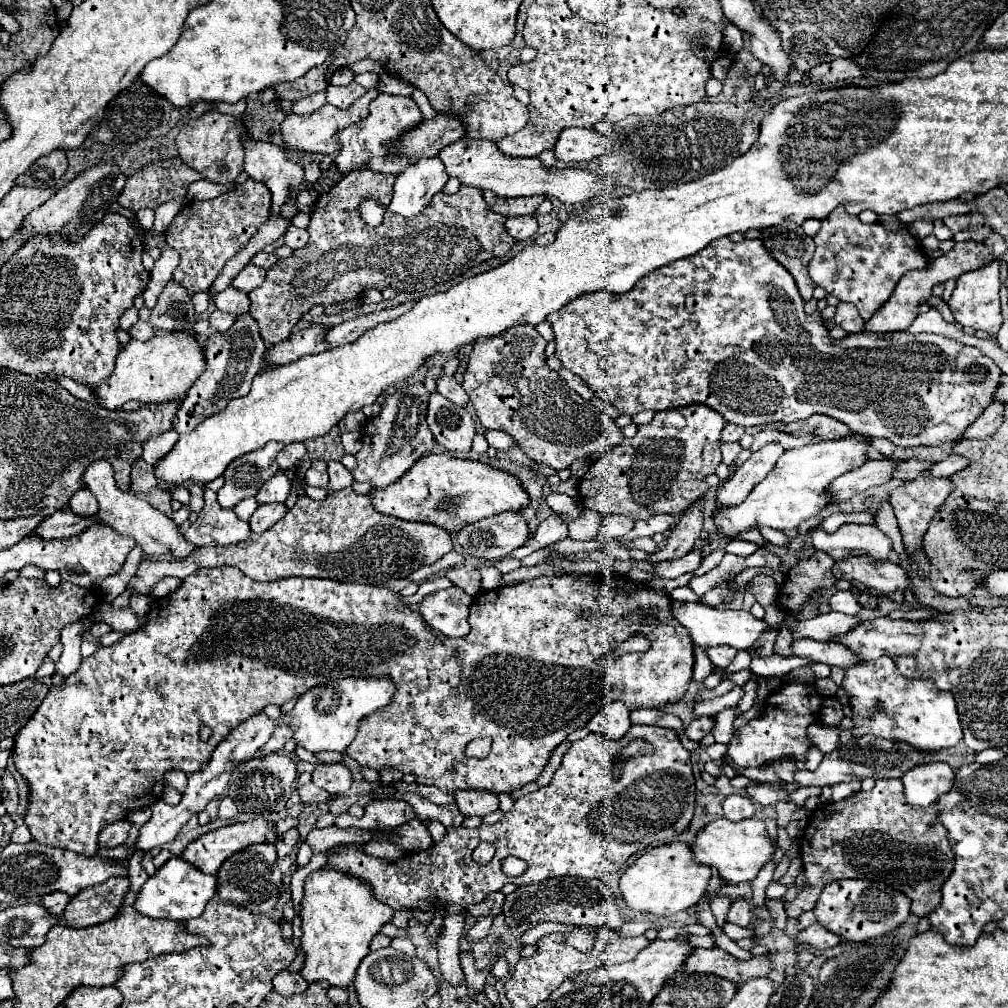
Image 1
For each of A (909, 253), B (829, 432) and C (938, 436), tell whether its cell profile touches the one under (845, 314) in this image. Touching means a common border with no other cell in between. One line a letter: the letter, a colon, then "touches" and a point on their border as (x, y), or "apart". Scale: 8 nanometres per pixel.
A: touches (855, 307)
B: apart
C: touches (855, 332)

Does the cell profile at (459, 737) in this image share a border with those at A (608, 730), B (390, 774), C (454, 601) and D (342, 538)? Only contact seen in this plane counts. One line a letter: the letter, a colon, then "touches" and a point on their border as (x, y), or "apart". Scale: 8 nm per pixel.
A: touches (609, 704)
B: touches (393, 767)
C: touches (442, 632)
D: touches (280, 578)

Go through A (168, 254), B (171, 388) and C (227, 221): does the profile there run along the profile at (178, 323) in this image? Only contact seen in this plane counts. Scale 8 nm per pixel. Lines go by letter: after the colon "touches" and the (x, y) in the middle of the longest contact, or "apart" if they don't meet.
A: touches (161, 292)
B: touches (176, 331)
C: touches (181, 285)

